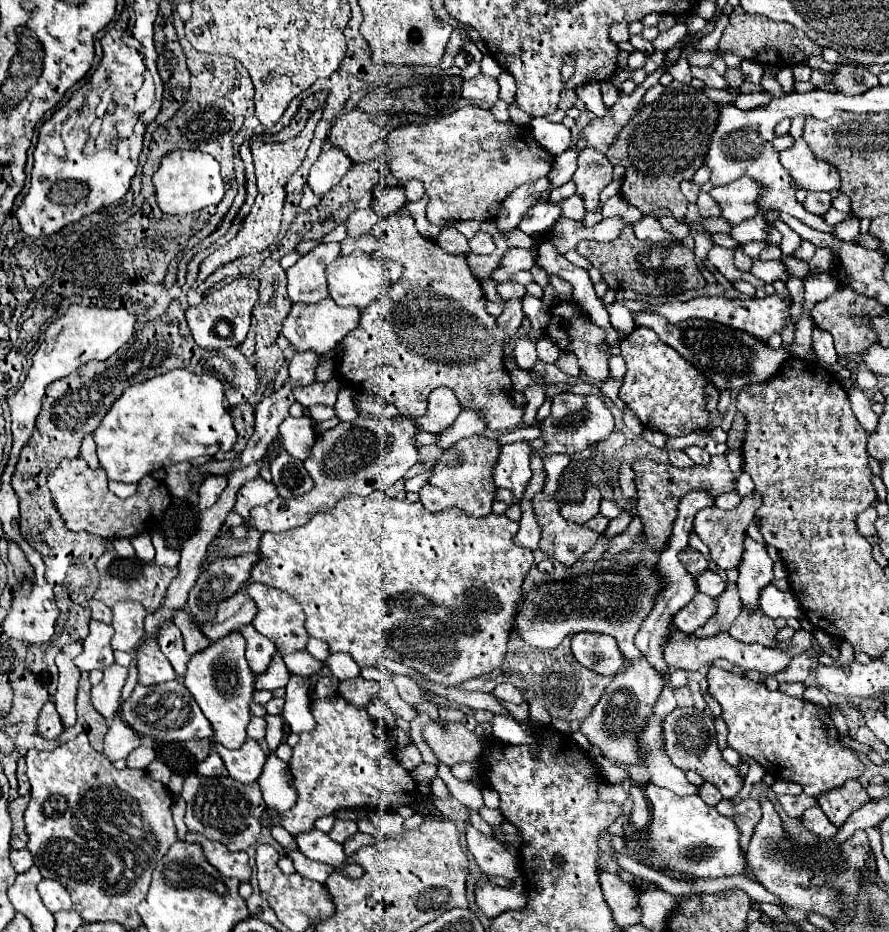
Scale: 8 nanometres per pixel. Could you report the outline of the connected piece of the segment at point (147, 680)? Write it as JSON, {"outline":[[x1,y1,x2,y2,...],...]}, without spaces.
{"outline":[[155,639,139,643,135,655,137,655,137,671,141,685,157,685,175,679,175,671,171,663,167,663,167,657,159,651]]}

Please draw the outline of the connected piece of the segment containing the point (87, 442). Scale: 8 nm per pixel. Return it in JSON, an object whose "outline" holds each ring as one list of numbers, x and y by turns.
{"outline":[[87,435,83,439,81,449,79,449,79,457,83,457,91,469,97,469,99,467,99,461,97,461,97,455,95,455,95,441,93,441,91,435]]}

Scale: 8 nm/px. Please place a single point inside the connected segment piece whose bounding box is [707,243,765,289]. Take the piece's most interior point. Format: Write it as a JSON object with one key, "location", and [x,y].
{"location":[722,258]}

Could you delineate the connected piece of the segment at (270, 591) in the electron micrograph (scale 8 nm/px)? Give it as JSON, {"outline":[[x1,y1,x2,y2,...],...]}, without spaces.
{"outline":[[251,583,249,595,259,607,259,613,253,619,253,627,257,631,261,631,261,635,269,637,283,655,293,653,297,649,305,649,305,643,307,643,309,635,307,635,307,631,303,627,305,615,301,611,299,603,295,603,289,595,283,595,283,591,275,591,273,587,263,587,261,583]]}

